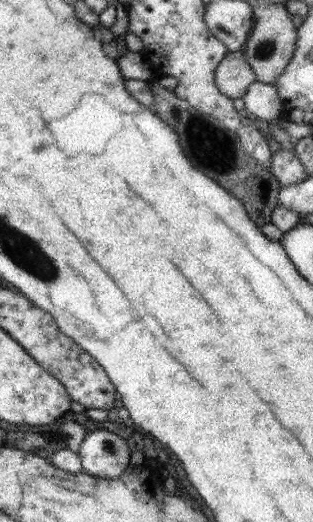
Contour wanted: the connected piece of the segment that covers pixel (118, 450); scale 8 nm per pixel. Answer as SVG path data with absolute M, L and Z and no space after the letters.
M106 428L88 433L78 453L84 473L112 479L118 478L129 469L132 456L126 440Z

